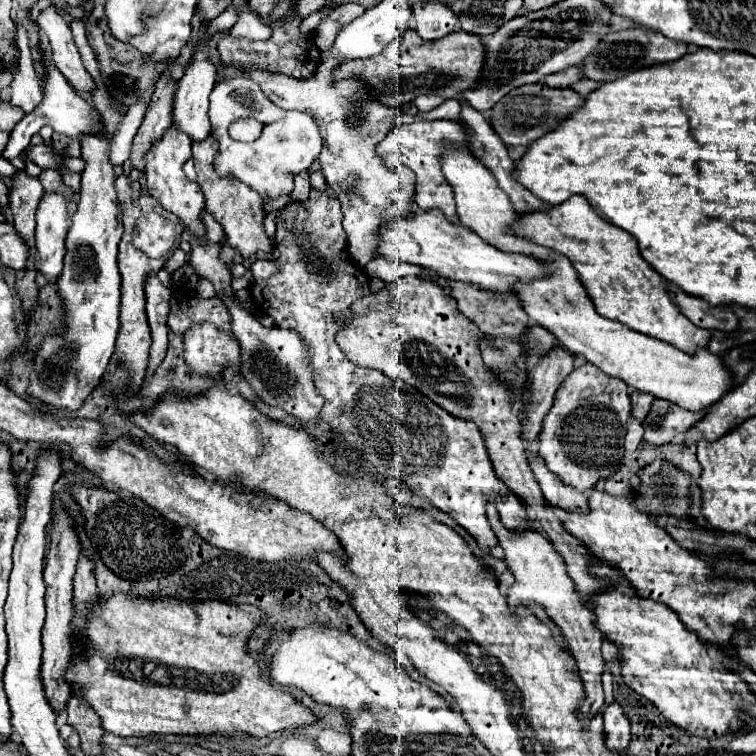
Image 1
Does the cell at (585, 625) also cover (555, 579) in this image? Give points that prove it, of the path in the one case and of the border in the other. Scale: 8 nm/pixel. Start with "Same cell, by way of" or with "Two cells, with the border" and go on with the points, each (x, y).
Same cell, by way of (571, 604)

